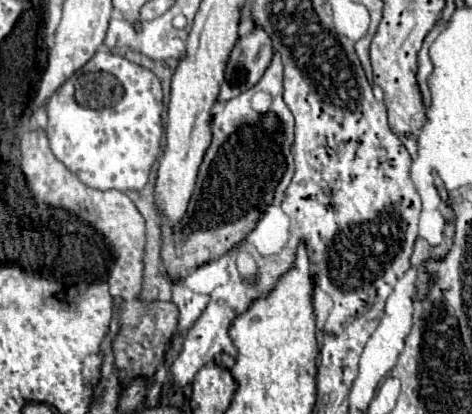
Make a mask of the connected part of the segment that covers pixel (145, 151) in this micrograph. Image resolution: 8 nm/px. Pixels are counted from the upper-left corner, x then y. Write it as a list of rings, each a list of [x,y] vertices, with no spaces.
[[[102,48],[84,68],[64,82],[64,86],[48,100],[46,110],[50,150],[72,174],[80,178],[80,182],[96,190],[116,188],[120,192],[142,190],[146,186],[150,168],[160,152],[162,138],[162,88],[160,80],[150,70]]]

